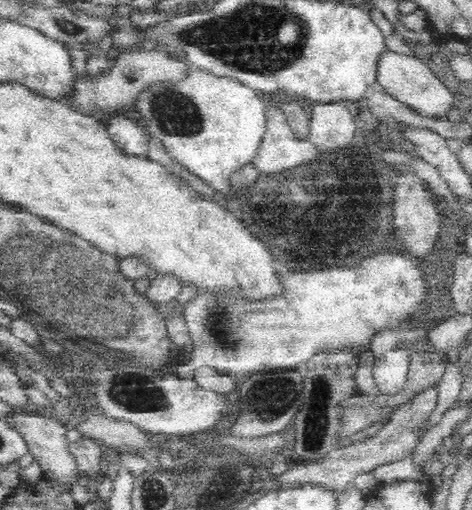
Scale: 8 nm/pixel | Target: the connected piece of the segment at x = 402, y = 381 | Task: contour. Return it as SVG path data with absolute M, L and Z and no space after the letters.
M395 349L380 356L374 356L373 378L379 394L394 396L406 385L409 372L410 352Z

